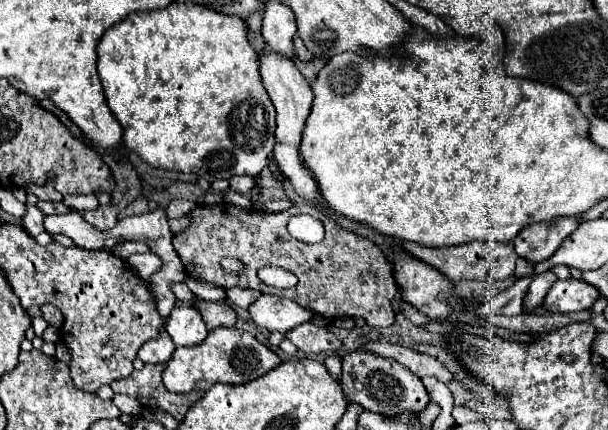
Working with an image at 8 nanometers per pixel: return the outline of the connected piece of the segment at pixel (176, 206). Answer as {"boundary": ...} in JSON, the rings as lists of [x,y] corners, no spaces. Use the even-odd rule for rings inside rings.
{"boundary":[[[177,199],[169,203],[166,208],[166,216],[168,219],[176,219],[188,213],[196,206],[195,202],[186,199]]]}

